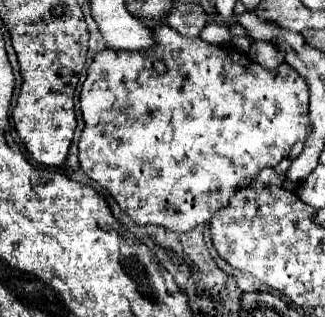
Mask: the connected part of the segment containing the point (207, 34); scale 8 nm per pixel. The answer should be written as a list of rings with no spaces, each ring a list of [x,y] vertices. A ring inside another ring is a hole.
[[[214,20],[206,22],[206,26],[202,28],[202,34],[200,38],[208,44],[214,44],[214,46],[226,46],[230,42],[230,32],[224,24],[218,24]]]

